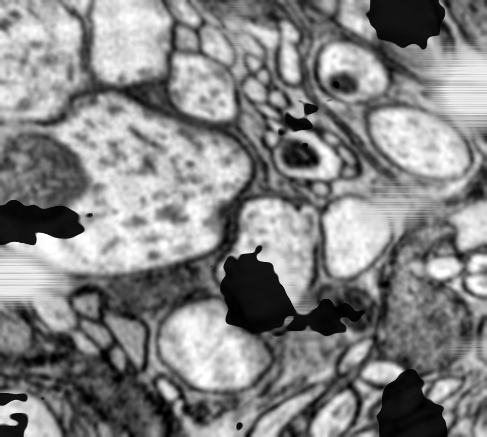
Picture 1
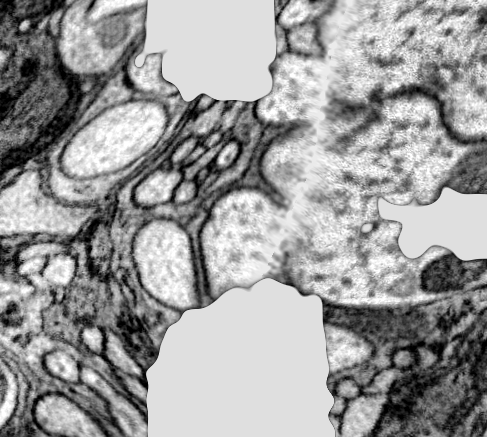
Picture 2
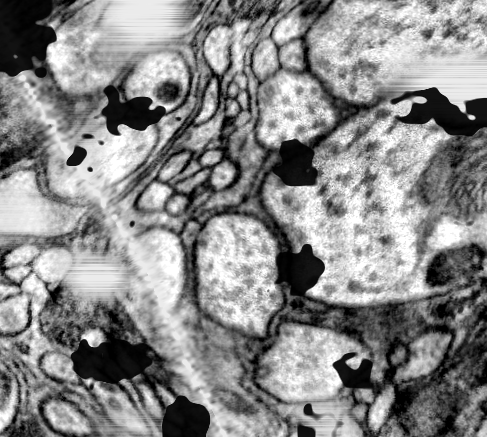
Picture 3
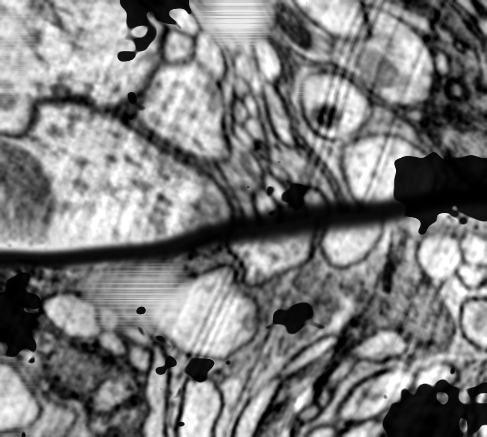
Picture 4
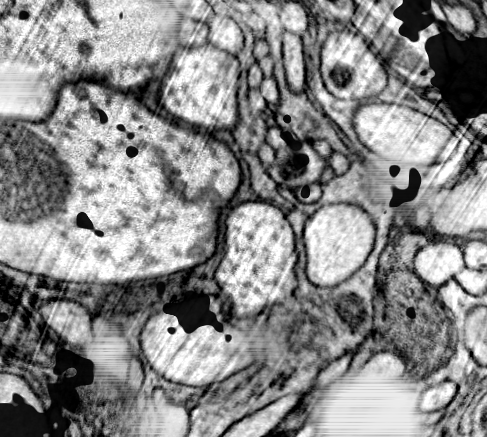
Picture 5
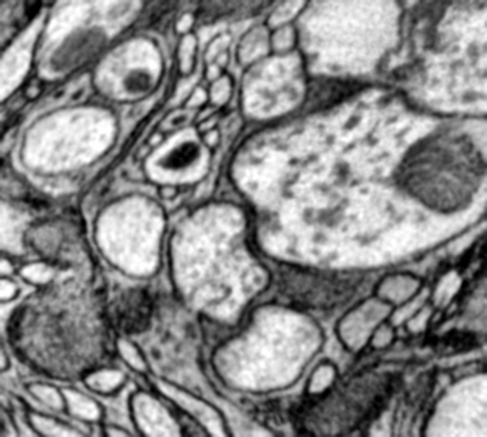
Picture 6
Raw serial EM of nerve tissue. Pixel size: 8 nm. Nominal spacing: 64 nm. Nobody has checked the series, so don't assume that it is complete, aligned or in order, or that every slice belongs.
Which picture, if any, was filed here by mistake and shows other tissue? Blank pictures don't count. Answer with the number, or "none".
none

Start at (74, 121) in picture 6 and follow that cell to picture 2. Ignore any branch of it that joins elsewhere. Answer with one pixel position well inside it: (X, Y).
(122, 134)

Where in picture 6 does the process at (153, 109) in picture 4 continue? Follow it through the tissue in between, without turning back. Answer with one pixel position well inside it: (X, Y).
(271, 88)

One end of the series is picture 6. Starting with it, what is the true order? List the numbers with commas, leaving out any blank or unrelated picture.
6, 1, 5, 4, 3, 2

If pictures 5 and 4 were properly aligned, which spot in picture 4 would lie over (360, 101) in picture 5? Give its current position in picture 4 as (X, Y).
(353, 135)

